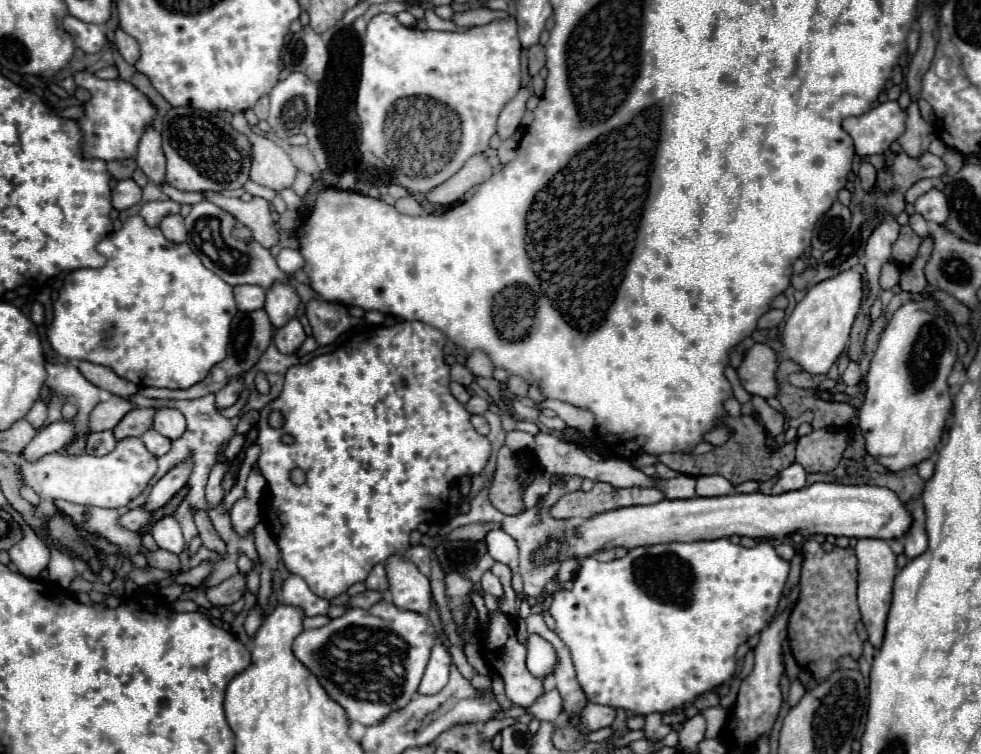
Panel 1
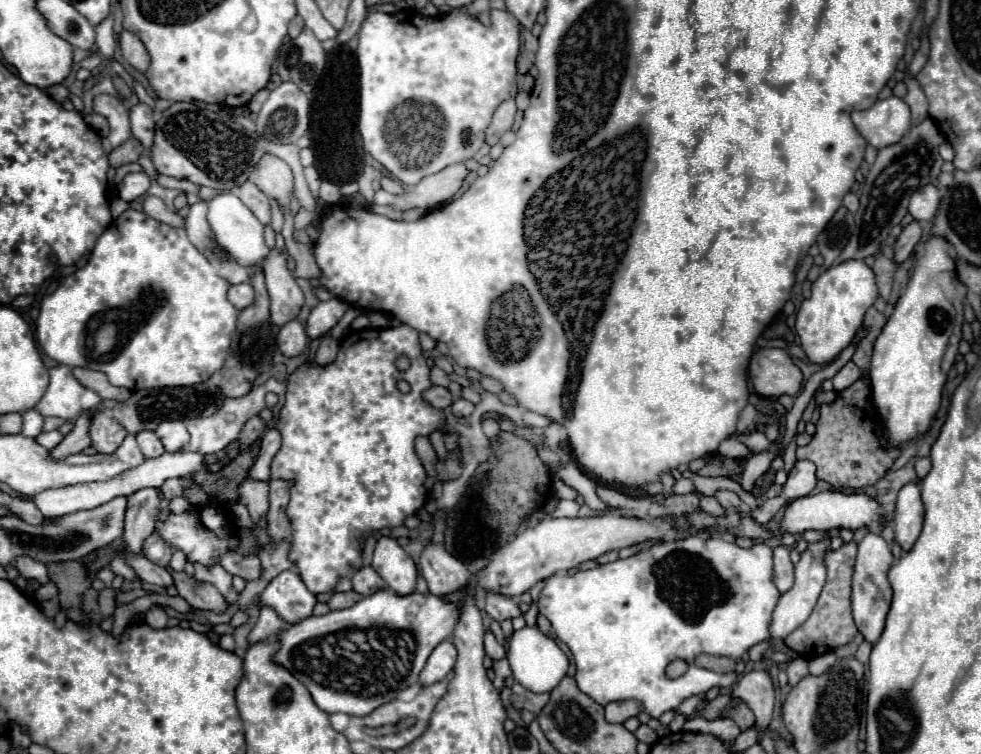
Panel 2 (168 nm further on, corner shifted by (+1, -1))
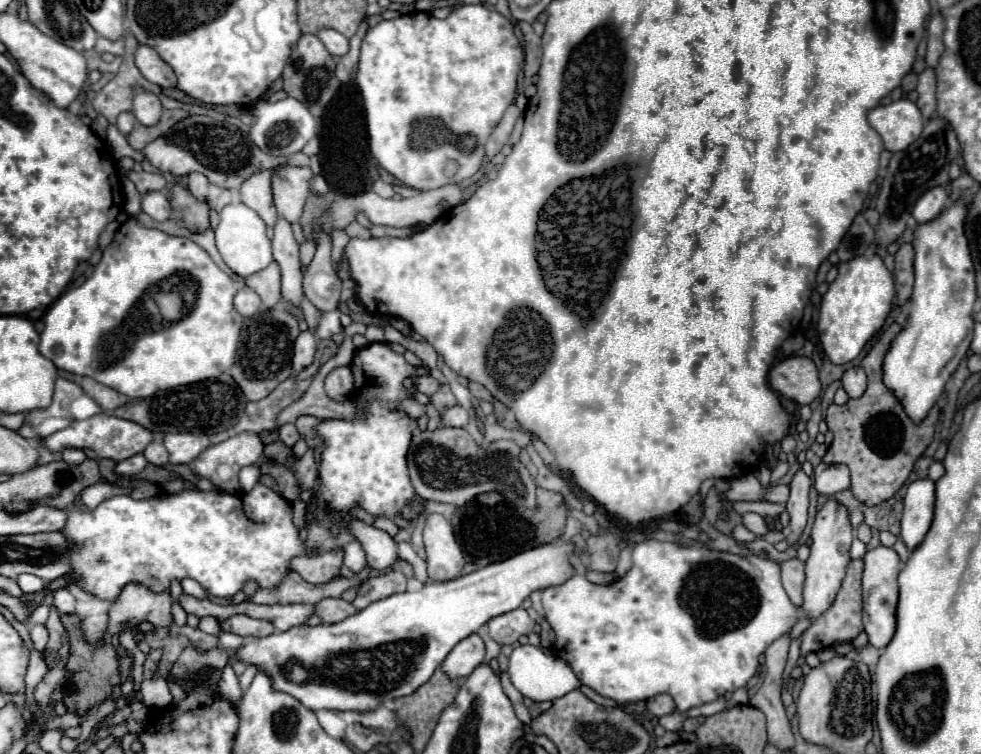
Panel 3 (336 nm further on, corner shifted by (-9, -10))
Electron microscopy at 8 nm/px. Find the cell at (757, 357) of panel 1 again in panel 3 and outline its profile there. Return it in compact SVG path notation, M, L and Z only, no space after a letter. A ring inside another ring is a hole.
M789 357L771 367L769 385L783 397L809 405L821 393L817 367L807 357Z

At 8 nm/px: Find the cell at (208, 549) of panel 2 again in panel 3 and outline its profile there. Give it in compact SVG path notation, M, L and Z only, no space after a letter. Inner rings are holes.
M257 483L249 493L241 493L241 495L231 495L231 493L225 493L225 491L219 491L219 489L213 489L213 491L187 491L183 489L181 493L177 495L163 495L163 497L155 497L155 499L145 499L145 501L135 501L133 497L129 495L117 495L117 497L111 497L107 501L103 501L97 509L93 511L85 511L85 509L79 509L79 507L69 507L69 513L67 513L67 525L63 527L63 533L75 541L75 545L79 545L79 551L71 553L69 559L71 559L71 565L73 565L73 575L77 577L77 585L81 585L85 591L97 595L99 599L105 599L105 601L113 601L119 591L123 589L123 585L131 583L131 581L137 581L137 583L143 583L155 591L163 591L163 589L169 589L169 581L171 579L183 579L183 577L193 577L195 581L199 581L209 595L217 595L217 597L233 597L247 579L255 579L261 587L275 587L275 583L279 583L279 579L283 579L289 571L289 559L295 557L295 555L305 555L305 545L303 541L299 541L299 533L295 531L295 525L291 523L291 505L289 501L285 501L283 497L279 497L277 493L273 493L269 487L263 487L261 483Z

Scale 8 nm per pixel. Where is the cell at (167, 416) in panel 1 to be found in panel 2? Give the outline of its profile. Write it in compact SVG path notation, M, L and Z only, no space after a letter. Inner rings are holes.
M167 420L161 422L155 430L157 438L163 442L167 452L179 452L183 446L189 444L189 432L183 420Z

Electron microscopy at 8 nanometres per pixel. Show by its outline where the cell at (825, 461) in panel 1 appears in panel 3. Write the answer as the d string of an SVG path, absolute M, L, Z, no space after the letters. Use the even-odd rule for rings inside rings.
M891 323L879 337L879 341L871 347L871 351L865 355L865 359L861 361L861 365L869 377L869 385L867 385L867 391L863 393L863 397L849 399L845 405L829 405L827 415L825 415L827 427L833 433L833 443L827 449L823 461L847 465L851 471L849 491L853 493L853 497L857 501L861 501L869 507L891 499L899 491L899 487L907 481L915 461L923 455L923 451L933 441L935 423L939 417L939 407L933 407L929 417L921 425L911 423L911 419L905 415L901 403L881 381L883 357L889 349L893 337L899 331L901 331L901 327L897 329L895 323Z

